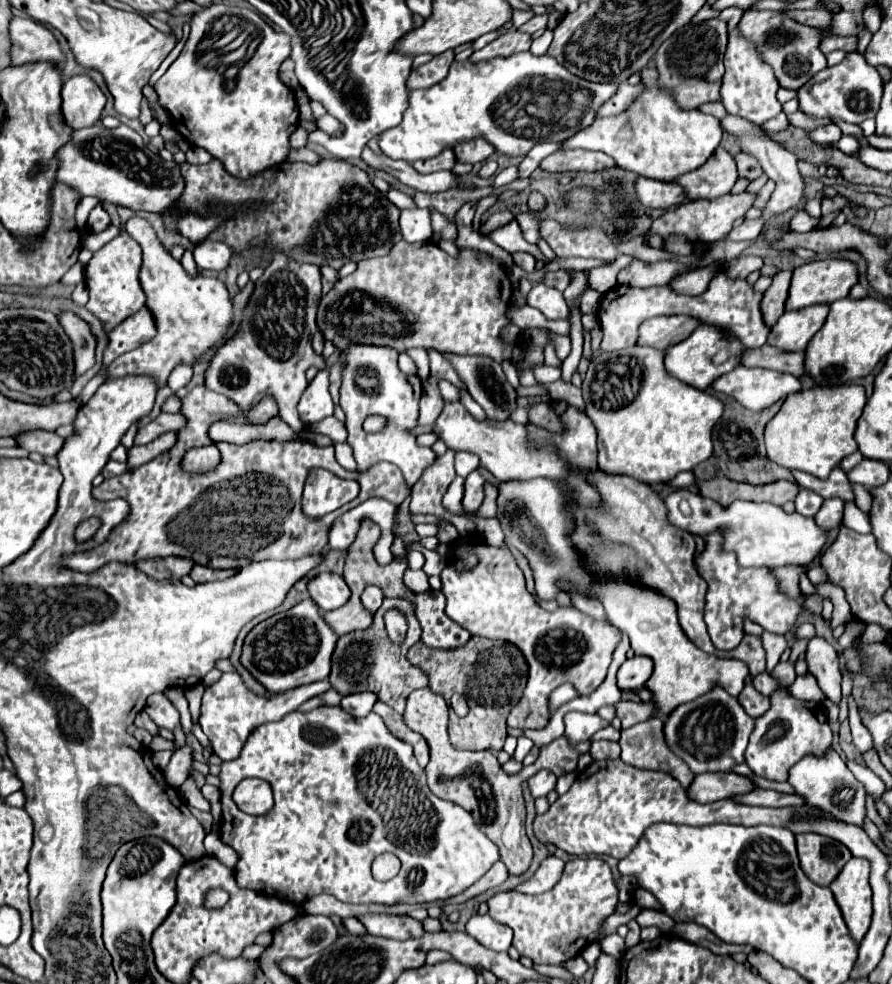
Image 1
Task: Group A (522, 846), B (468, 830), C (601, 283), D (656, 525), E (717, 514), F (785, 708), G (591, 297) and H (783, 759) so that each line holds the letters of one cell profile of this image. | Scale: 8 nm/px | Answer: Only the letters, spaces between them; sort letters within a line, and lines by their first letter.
A
B
C
D
E
F H
G

